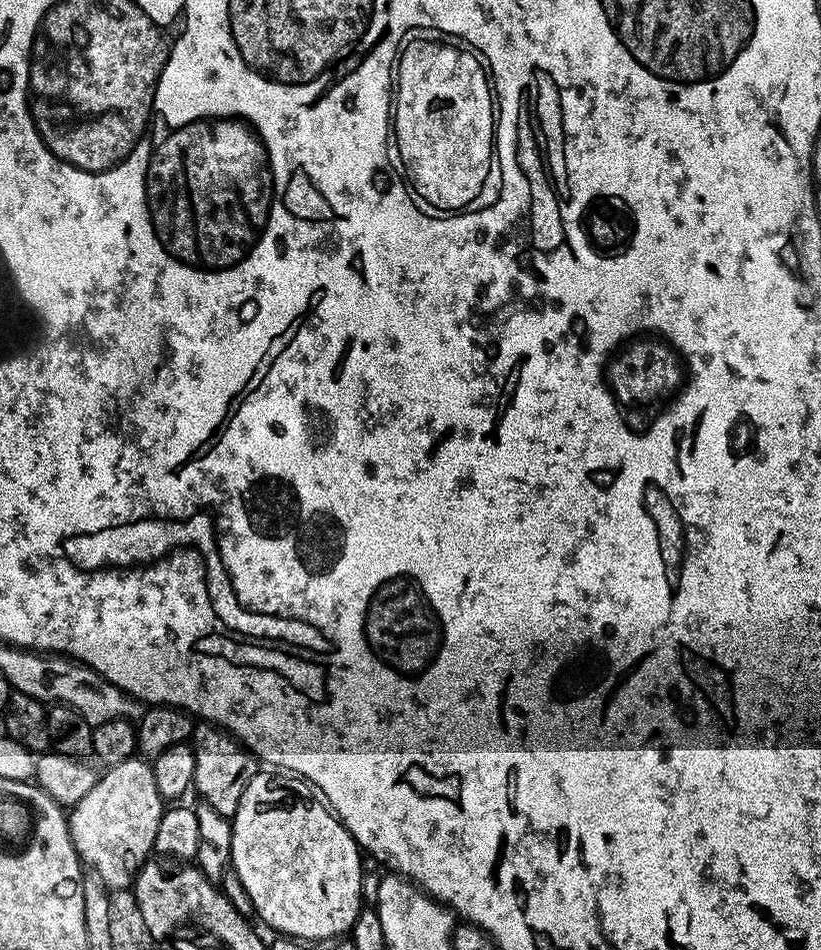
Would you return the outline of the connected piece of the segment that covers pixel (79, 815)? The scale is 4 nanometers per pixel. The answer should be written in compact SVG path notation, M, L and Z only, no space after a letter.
M131 758L104 773L97 779L94 790L67 813L68 829L81 865L93 868L95 879L109 893L123 892L135 885L136 873L153 855L158 822L164 817L166 804L154 786L152 765L147 759Z

